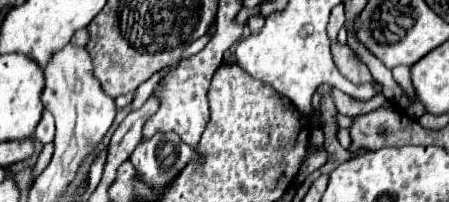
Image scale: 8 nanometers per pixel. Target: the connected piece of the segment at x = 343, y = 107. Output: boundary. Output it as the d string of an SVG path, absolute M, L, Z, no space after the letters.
M333 89L333 91L331 91L331 97L335 99L339 113L341 113L341 115L347 115L347 117L365 115L365 113L369 113L369 111L379 109L379 107L381 107L381 105L385 105L385 101L387 101L385 97L377 95L377 99L371 99L371 101L367 101L367 103L355 103L355 99L347 97L347 95L345 95L345 93L341 93L339 89Z

